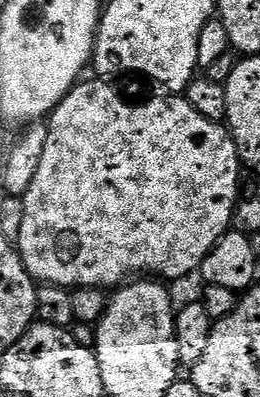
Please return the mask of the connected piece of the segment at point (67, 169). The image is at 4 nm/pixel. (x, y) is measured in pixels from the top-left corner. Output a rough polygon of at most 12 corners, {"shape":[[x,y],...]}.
{"shape":[[79,80],[21,196],[35,282],[197,274],[234,136]]}

